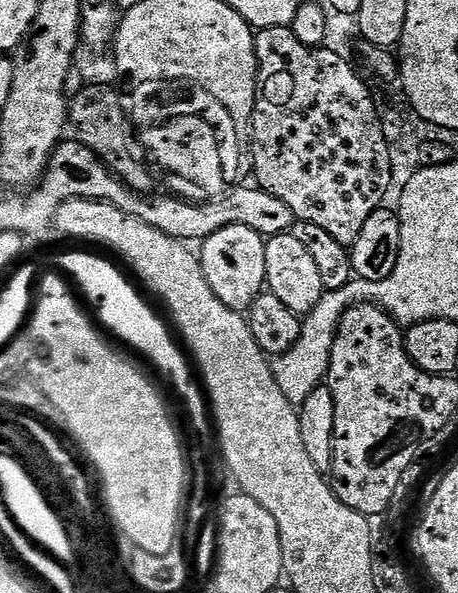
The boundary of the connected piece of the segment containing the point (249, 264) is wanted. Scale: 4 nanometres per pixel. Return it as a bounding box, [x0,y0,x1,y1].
[200,226,266,313]

